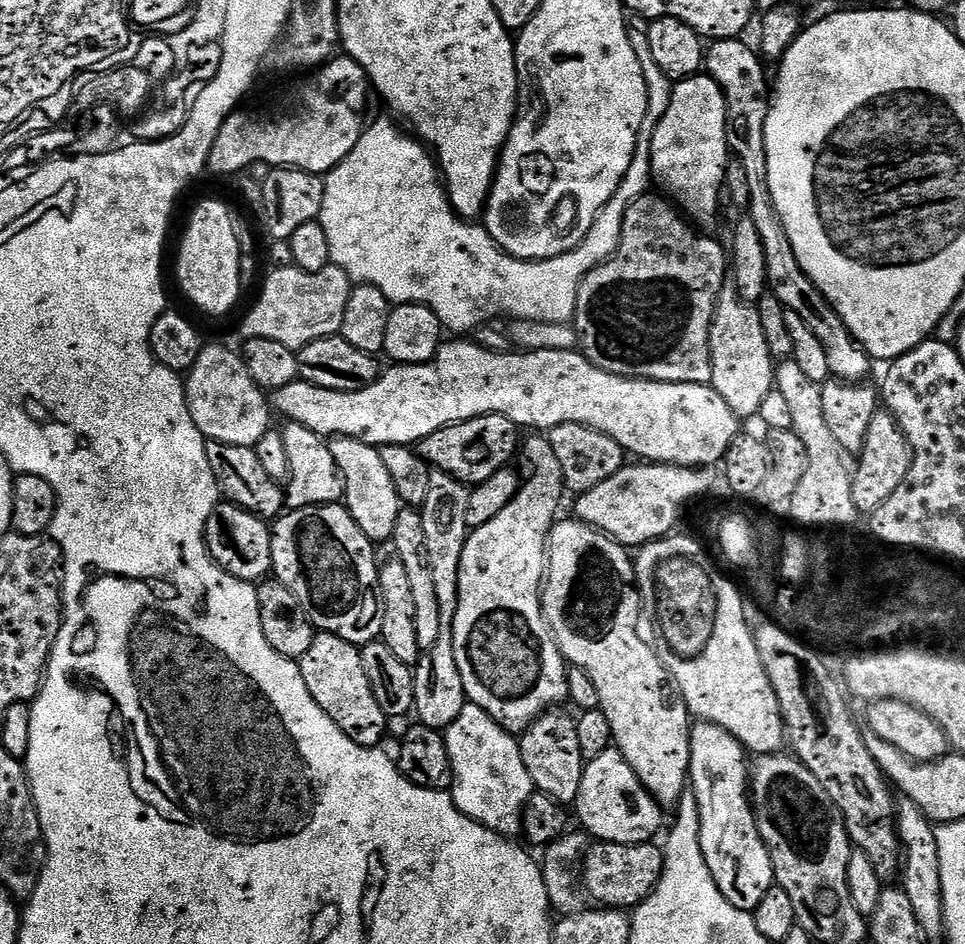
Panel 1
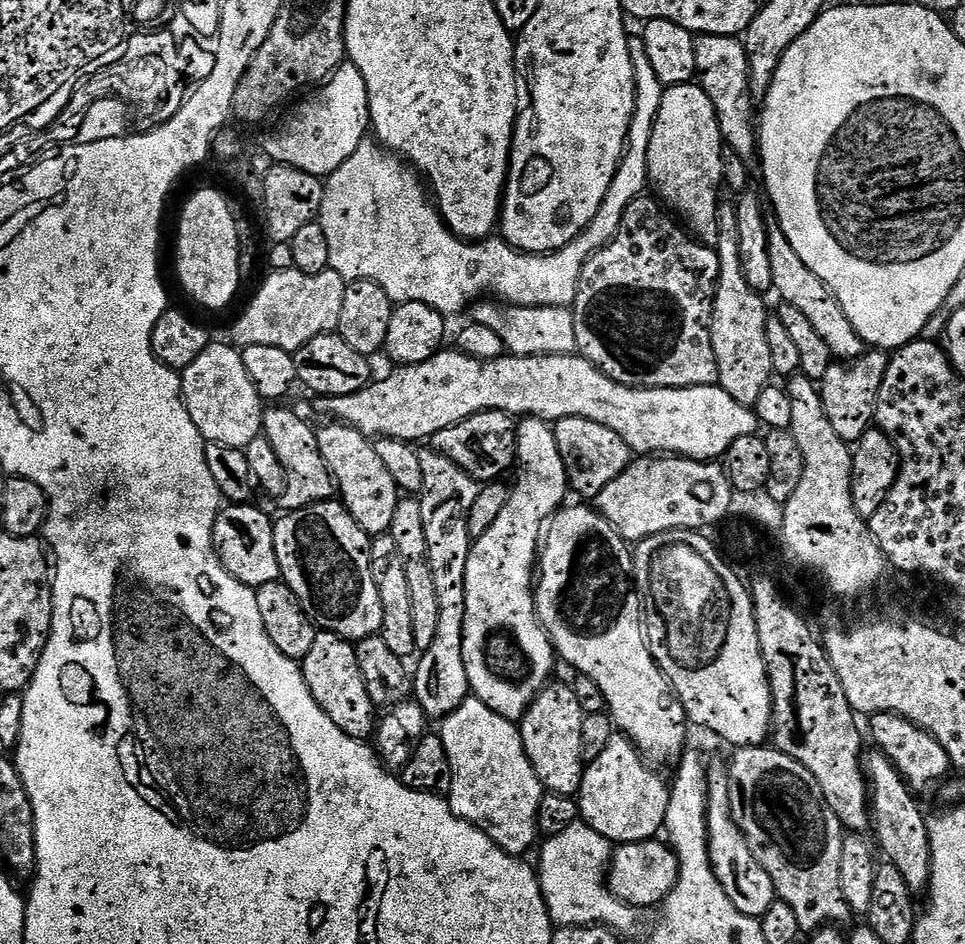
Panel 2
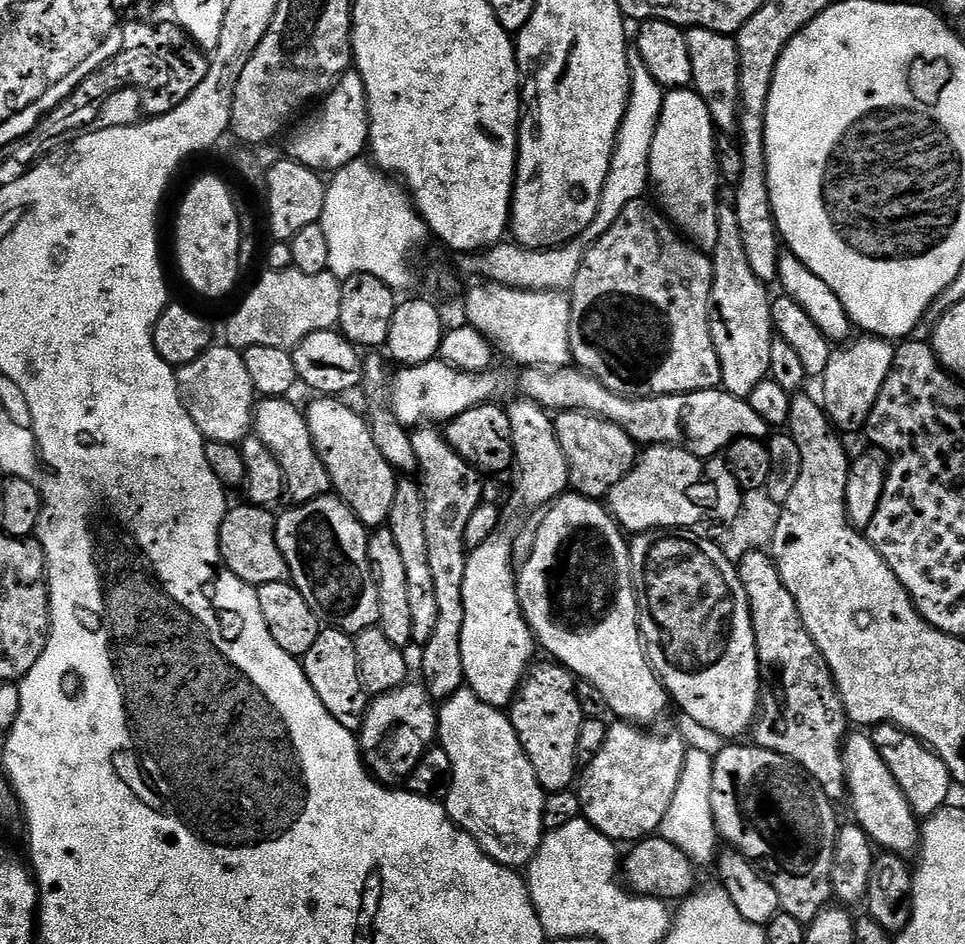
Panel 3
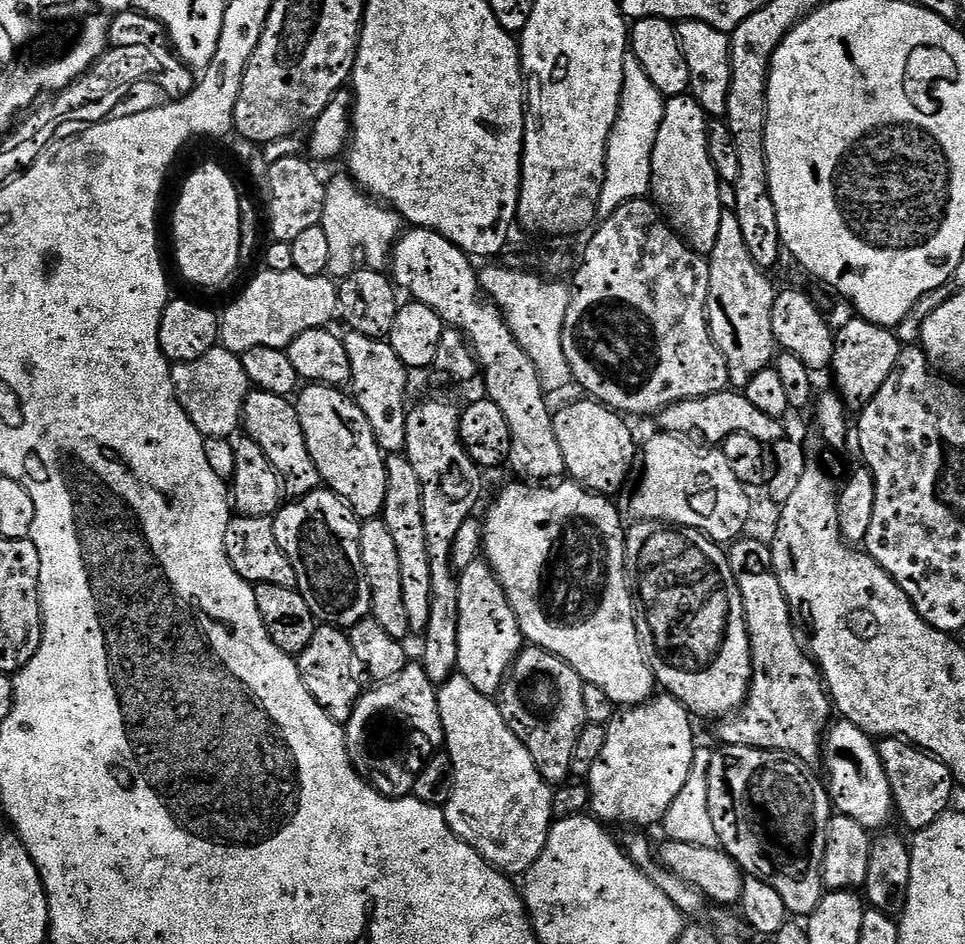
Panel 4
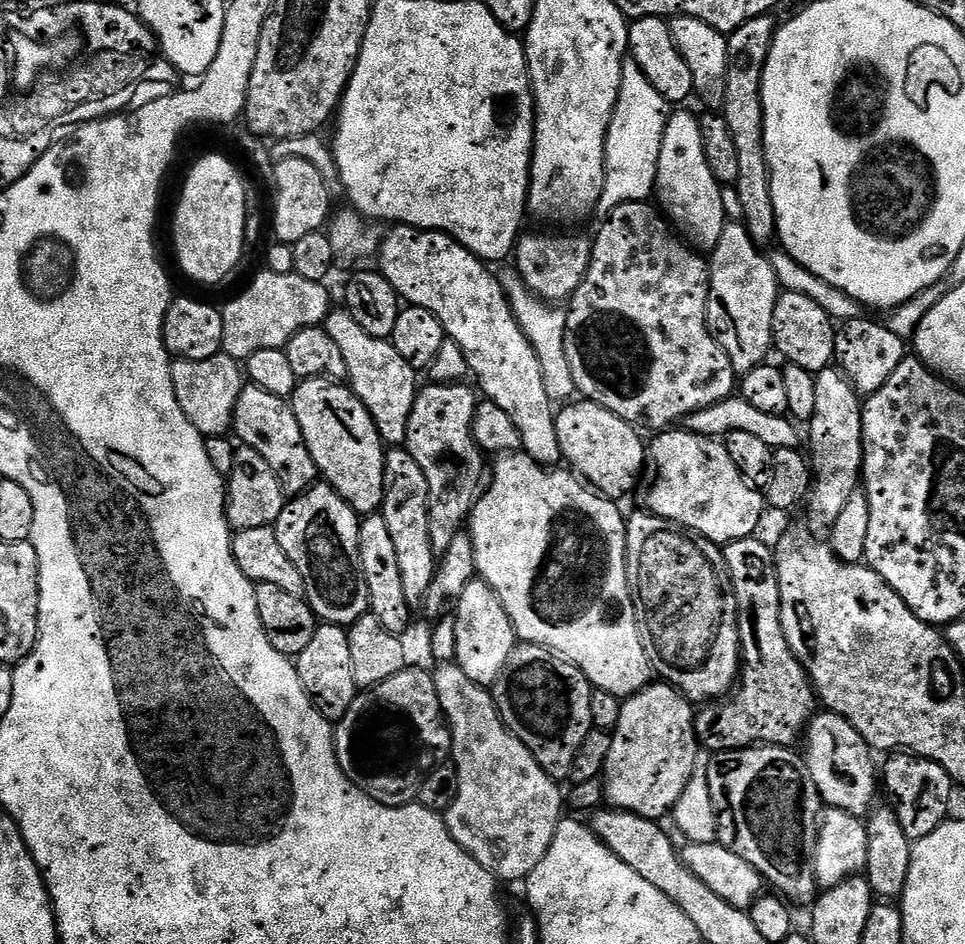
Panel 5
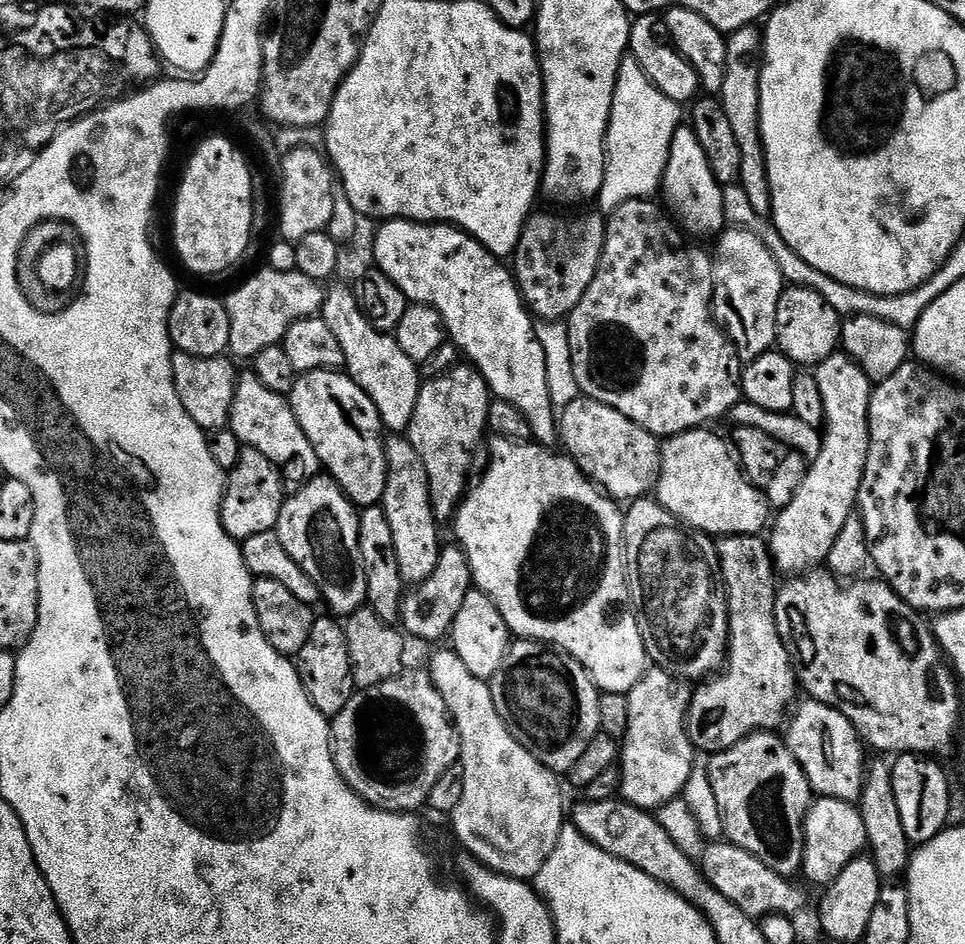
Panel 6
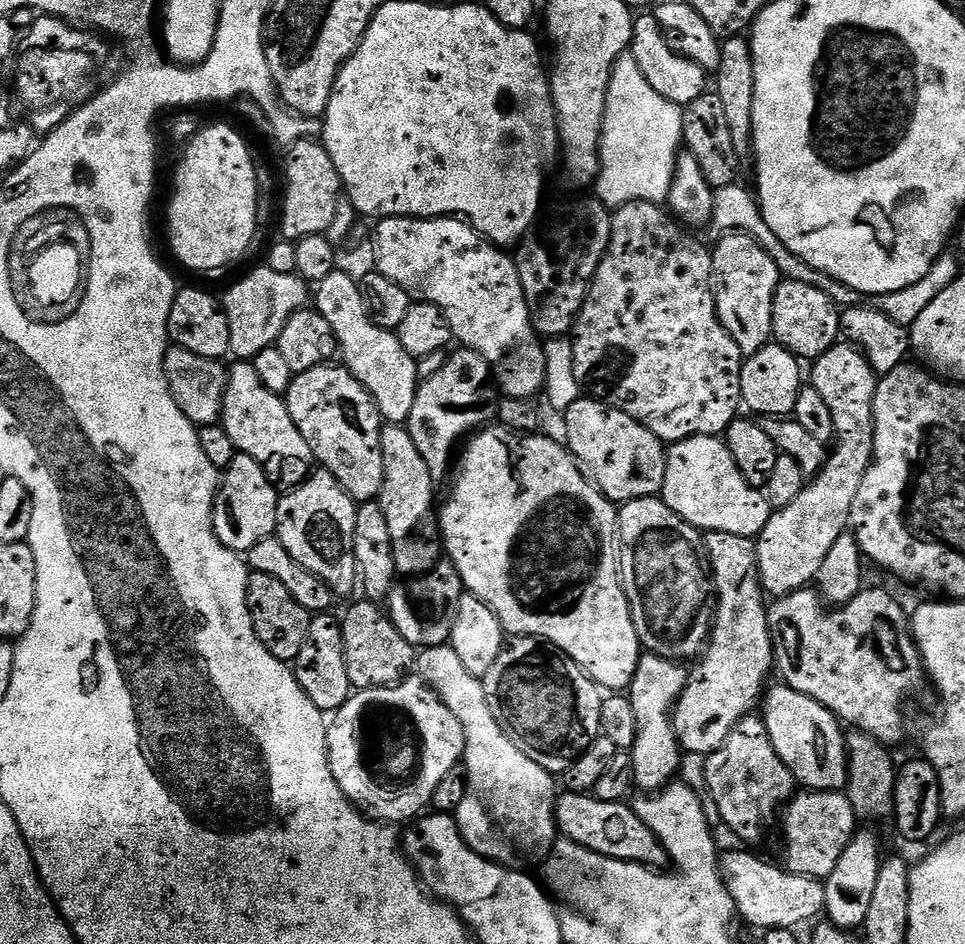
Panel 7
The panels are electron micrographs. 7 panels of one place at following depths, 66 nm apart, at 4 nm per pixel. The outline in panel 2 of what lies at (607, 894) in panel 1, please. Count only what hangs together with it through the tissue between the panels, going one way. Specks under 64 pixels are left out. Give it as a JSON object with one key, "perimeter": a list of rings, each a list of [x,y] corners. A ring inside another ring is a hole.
{"perimeter":[[[653,838],[619,845],[613,851],[606,879],[608,889],[614,894],[614,898],[632,908],[643,910],[663,905],[665,898],[674,890],[679,873],[676,853],[663,839]]]}

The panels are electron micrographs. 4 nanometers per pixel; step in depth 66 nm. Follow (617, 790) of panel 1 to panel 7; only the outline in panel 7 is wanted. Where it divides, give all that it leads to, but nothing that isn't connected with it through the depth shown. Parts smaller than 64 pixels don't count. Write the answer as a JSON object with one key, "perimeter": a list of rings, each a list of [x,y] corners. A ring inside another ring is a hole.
{"perimeter":[[[641,655],[636,676],[630,685],[636,719],[636,741],[630,751],[636,779],[635,787],[644,792],[652,792],[648,794],[667,789],[681,771],[682,749],[672,725],[672,710],[680,699],[685,683],[686,668],[683,663],[667,660],[664,656]]]}

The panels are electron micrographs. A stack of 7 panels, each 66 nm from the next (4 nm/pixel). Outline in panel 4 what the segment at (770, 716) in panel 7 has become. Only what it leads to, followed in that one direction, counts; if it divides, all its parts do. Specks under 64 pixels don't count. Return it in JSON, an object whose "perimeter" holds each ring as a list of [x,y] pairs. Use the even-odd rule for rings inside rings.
{"perimeter":[[[840,718],[829,727],[822,749],[822,765],[828,771],[826,787],[833,809],[839,815],[854,818],[858,826],[884,830],[894,820],[894,801],[877,741],[868,733]]]}

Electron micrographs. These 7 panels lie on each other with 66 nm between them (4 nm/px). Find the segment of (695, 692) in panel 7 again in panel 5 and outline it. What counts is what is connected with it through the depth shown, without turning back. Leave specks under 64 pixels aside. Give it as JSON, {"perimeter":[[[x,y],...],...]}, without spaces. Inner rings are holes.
{"perimeter":[[[749,538],[723,545],[722,551],[736,595],[742,675],[731,697],[732,704],[708,702],[696,712],[699,747],[712,754],[756,745],[792,748],[801,743],[808,722],[817,711],[818,697],[808,671],[790,650],[782,630],[780,583],[773,549],[760,538]]]}

